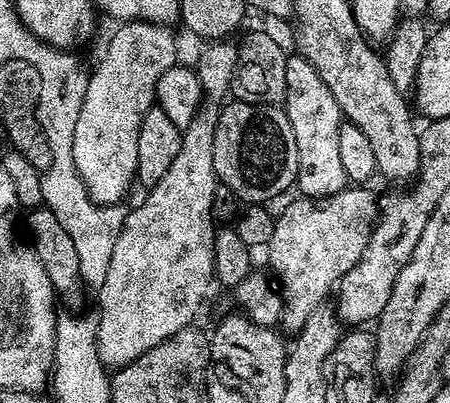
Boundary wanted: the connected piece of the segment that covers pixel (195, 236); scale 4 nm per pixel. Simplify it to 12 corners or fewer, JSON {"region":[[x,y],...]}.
{"region":[[211,41],[204,98],[128,210],[97,287],[99,359],[152,354],[213,283],[213,137],[239,48]]}

